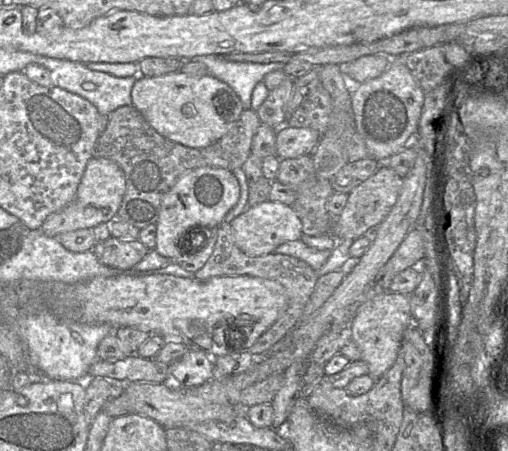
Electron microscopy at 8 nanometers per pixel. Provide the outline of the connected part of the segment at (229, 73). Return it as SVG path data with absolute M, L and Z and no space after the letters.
M216 55L195 56L187 61L203 63L208 70L208 75L226 83L234 90L245 110L251 107L251 95L255 85L263 82L266 74L282 70L284 66L279 62L267 64L234 62L224 56Z

